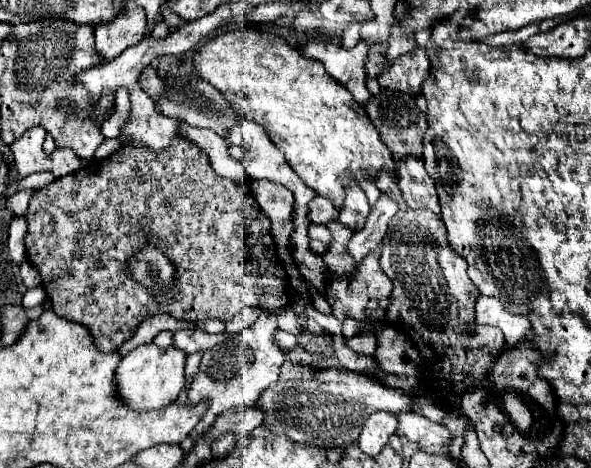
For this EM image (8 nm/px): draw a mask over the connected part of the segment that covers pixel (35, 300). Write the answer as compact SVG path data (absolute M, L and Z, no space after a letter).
M37 287L29 289L25 292L22 298L24 308L32 308L37 305L41 305L46 298L46 292L43 287Z

